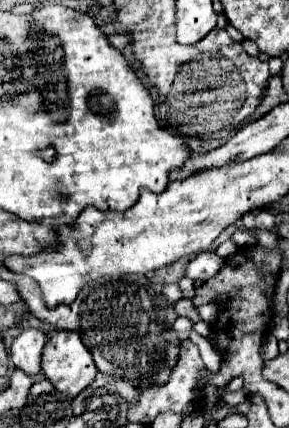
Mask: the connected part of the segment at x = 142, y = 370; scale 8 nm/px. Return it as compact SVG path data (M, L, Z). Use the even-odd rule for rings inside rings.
M123 275L115 279L99 279L77 295L69 305L59 305L57 309L47 309L41 301L41 291L33 279L17 281L17 289L29 307L29 313L55 329L77 331L81 341L91 351L97 369L131 381L133 385L161 383L169 375L173 363L179 355L179 339L171 329L177 315L171 303L149 283L145 275Z

